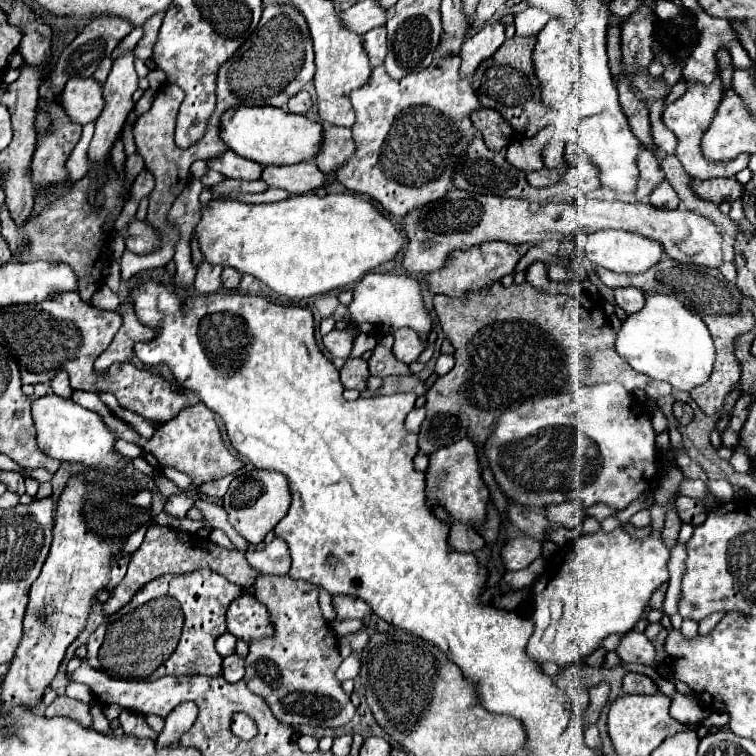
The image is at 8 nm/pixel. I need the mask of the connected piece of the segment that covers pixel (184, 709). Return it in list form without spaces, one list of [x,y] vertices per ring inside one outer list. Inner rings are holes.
[[[181,702],[179,706],[175,706],[165,718],[165,728],[159,734],[157,744],[165,746],[179,742],[179,738],[193,726],[195,718],[197,718],[197,706],[193,702]]]

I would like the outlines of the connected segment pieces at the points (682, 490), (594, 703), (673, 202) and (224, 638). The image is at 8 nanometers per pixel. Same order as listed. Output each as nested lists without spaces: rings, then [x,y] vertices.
[[[683,478],[683,482],[679,484],[679,490],[677,494],[679,496],[689,496],[689,498],[703,498],[707,494],[707,486],[703,480],[689,480],[689,478]]]
[[[599,684],[599,686],[591,688],[589,694],[591,694],[591,704],[589,704],[589,708],[587,708],[584,717],[589,717],[591,722],[591,718],[593,718],[593,720],[599,718],[599,712],[601,712],[601,708],[605,706],[607,696],[609,696],[609,686],[607,686],[607,684]]]
[[[663,180],[661,184],[657,184],[657,188],[649,196],[649,202],[653,206],[661,206],[661,208],[677,208],[679,206],[677,192],[671,188],[671,184],[667,180]]]
[[[229,632],[221,634],[221,636],[217,638],[217,642],[215,642],[217,652],[219,652],[223,658],[229,656],[229,654],[233,654],[233,652],[235,652],[235,642],[237,642],[237,638],[235,638],[233,634],[229,634]]]

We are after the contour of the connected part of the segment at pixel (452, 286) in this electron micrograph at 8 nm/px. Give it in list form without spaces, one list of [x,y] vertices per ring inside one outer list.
[[[489,242],[489,244],[481,244],[475,248],[469,248],[465,252],[457,252],[449,266],[445,266],[443,270],[437,270],[433,274],[427,276],[431,292],[433,294],[445,294],[445,296],[461,296],[467,290],[475,290],[475,288],[487,288],[491,286],[495,280],[503,278],[505,274],[513,274],[517,262],[521,260],[521,254],[517,250],[515,244],[505,244],[505,242]]]

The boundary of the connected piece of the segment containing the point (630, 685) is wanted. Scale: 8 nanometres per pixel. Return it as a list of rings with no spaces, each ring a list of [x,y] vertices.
[[[627,672],[623,678],[623,690],[627,694],[657,694],[659,688],[657,684],[643,676],[643,674],[635,674],[635,672]]]

